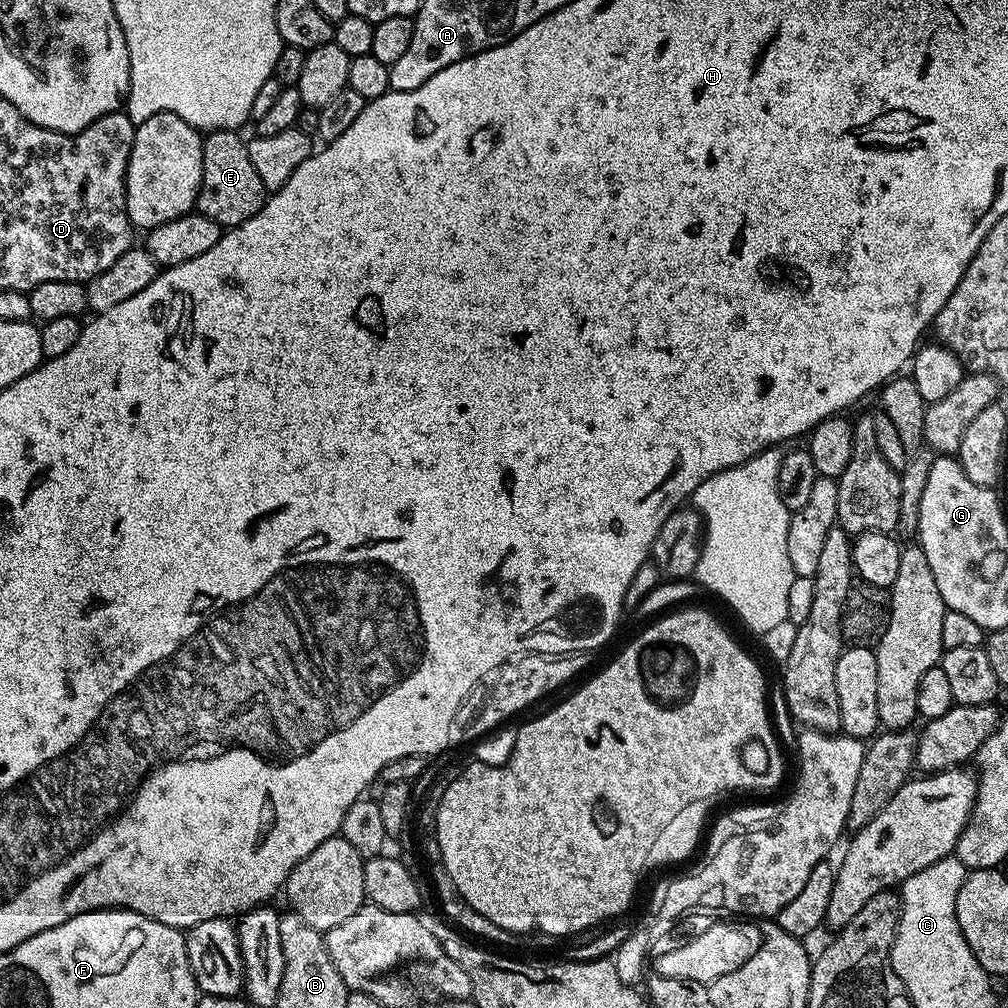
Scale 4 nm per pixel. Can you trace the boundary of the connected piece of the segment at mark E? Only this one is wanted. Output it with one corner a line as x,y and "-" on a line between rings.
217,128
204,136
204,185
196,199
195,211
218,222
224,230
246,222
246,218
254,218
266,199
262,178
258,178
258,170
254,170
254,162
250,162
245,137
240,135
239,131
230,128

